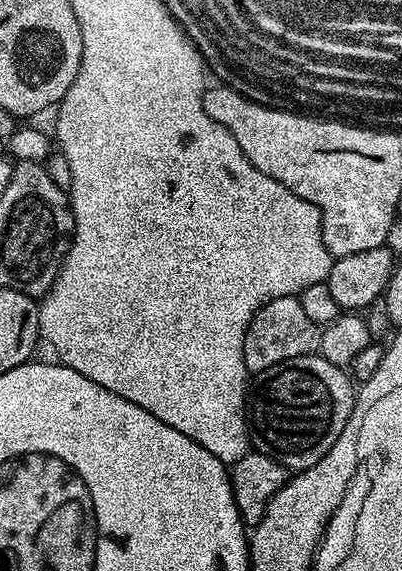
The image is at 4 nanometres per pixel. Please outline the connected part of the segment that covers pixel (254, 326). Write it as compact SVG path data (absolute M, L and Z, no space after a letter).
M294 296L276 298L256 312L248 324L246 339L243 343L243 361L249 373L255 374L278 362L288 361L290 357L315 355L321 344L321 325L307 317L299 299Z

